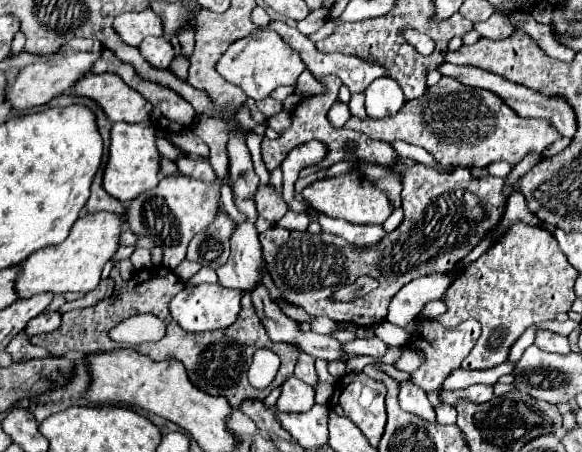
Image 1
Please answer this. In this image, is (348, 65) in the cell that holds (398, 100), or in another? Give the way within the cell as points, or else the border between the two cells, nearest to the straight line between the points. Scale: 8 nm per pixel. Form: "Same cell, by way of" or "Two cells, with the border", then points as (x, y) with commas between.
Two cells, with the border (368, 118), (366, 107), (364, 104), (363, 92), (366, 88), (368, 88), (370, 84), (372, 84), (373, 81), (376, 81), (379, 77), (388, 76)

